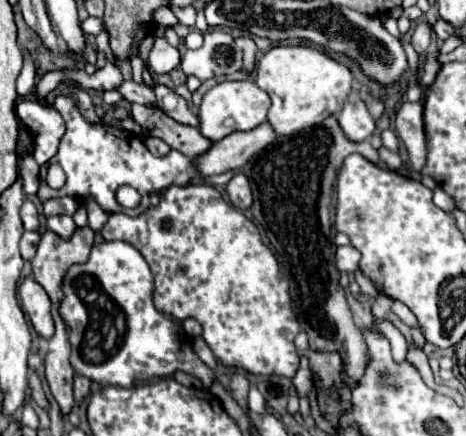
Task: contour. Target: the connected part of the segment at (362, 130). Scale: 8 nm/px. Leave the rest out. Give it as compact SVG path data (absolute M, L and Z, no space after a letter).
M363 101L347 103L339 113L337 121L349 141L365 141L375 131L375 121L367 111L367 105Z

